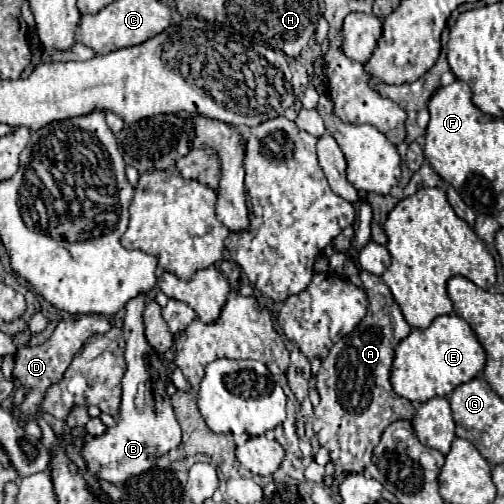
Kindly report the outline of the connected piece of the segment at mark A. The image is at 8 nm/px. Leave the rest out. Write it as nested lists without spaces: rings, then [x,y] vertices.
[[[360,271],[360,279],[370,301],[368,313],[352,333],[332,345],[328,357],[322,359],[316,385],[320,403],[314,407],[312,425],[320,445],[330,451],[336,481],[342,481],[350,473],[364,473],[368,461],[372,461],[382,431],[398,419],[412,421],[416,415],[416,407],[408,399],[396,395],[390,383],[394,349],[412,329],[390,289],[378,275]]]

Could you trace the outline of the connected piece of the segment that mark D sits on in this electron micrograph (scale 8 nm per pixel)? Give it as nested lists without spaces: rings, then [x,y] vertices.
[[[76,315],[76,317],[66,317],[62,319],[54,333],[50,335],[50,339],[46,339],[42,345],[26,345],[26,347],[20,347],[14,355],[14,379],[28,389],[22,405],[20,405],[20,411],[26,415],[26,417],[36,417],[38,415],[38,409],[44,401],[44,395],[48,391],[50,385],[54,383],[60,383],[62,377],[64,377],[64,371],[68,369],[68,365],[72,363],[72,357],[76,355],[76,351],[84,345],[84,341],[92,335],[98,335],[98,333],[108,333],[110,331],[110,321],[106,317],[100,317],[100,315]]]

